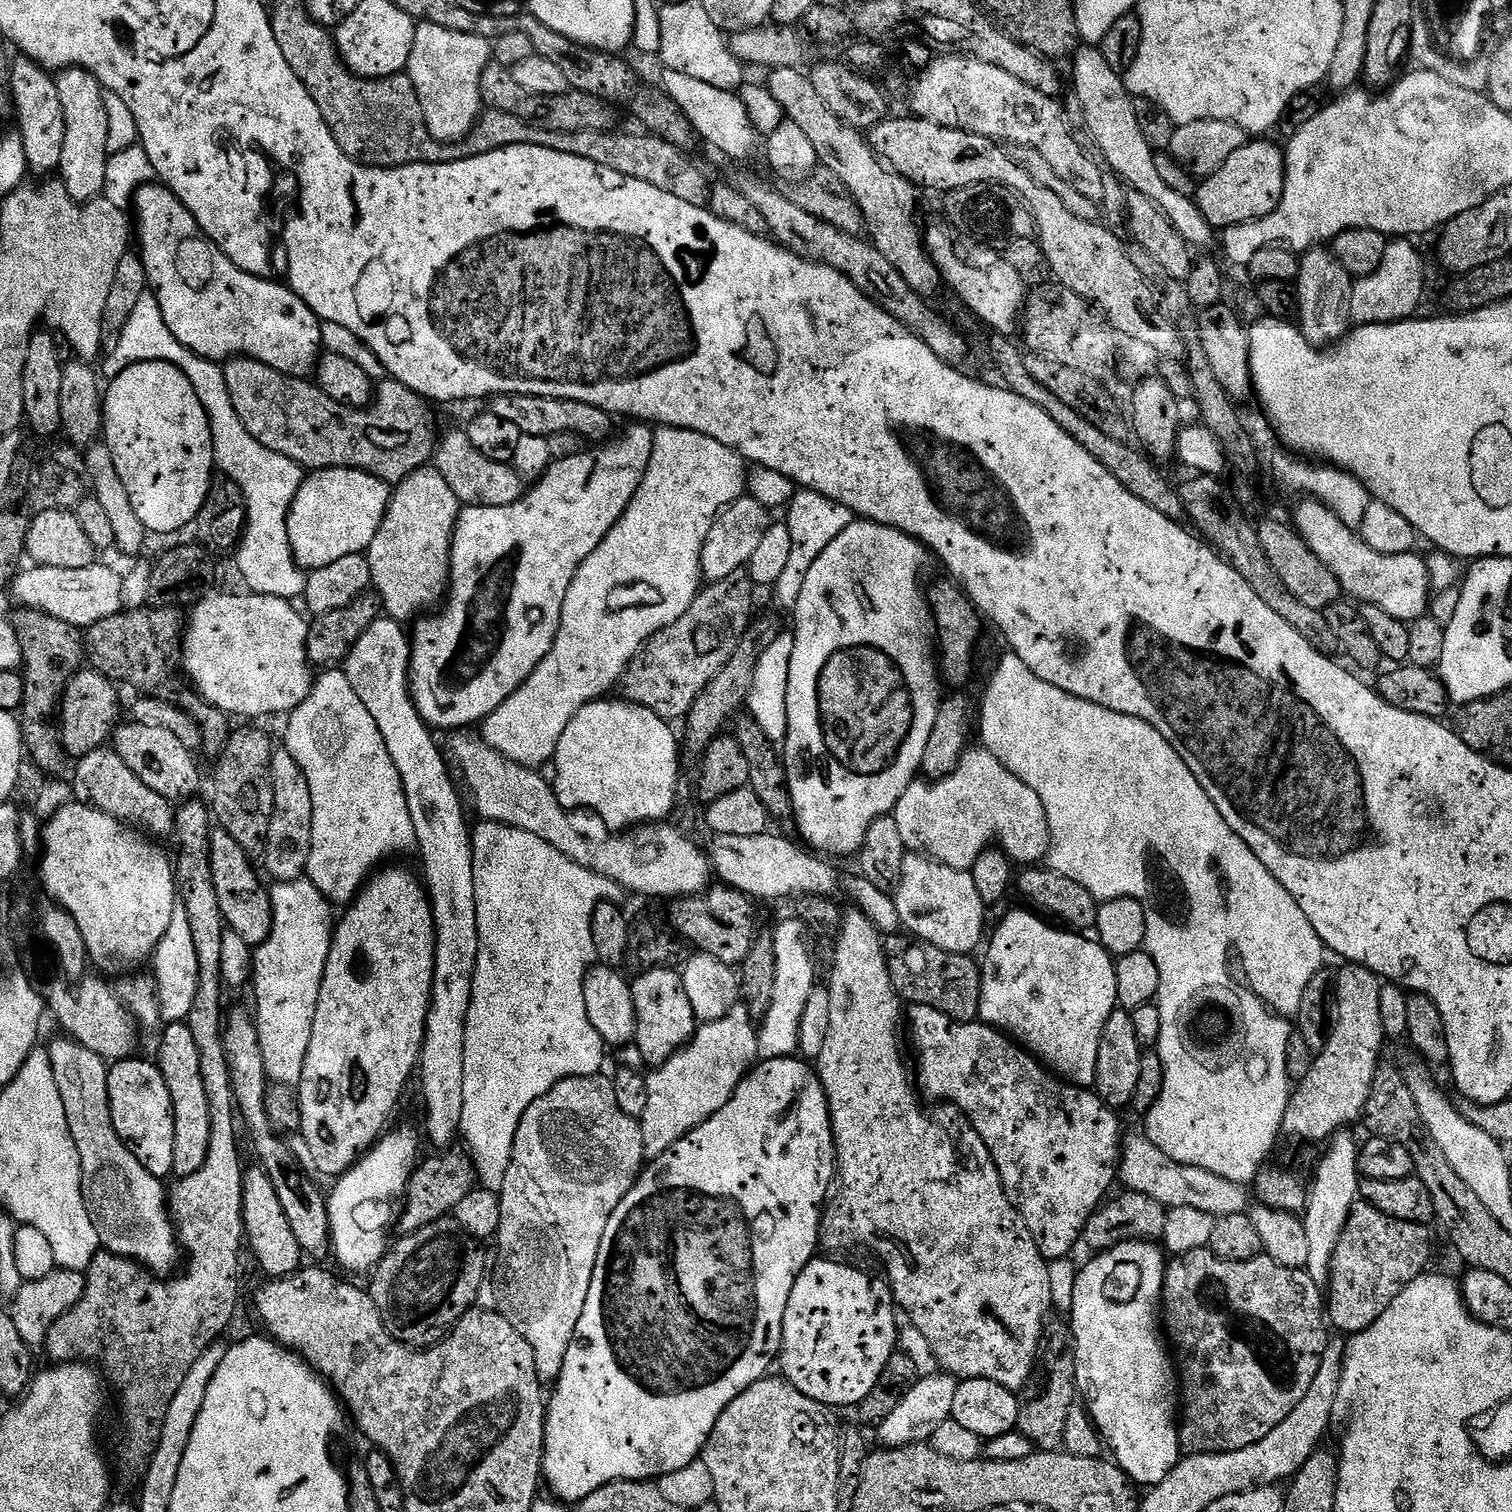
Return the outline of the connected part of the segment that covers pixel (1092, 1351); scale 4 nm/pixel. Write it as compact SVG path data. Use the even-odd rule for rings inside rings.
M1127 1240L1091 1258L1093 1260L1077 1274L1072 1284L1070 1327L1076 1350L1076 1391L1079 1399L1085 1400L1086 1411L1110 1452L1112 1448L1115 1463L1133 1484L1151 1486L1162 1482L1182 1458L1178 1427L1178 1368L1162 1335L1166 1252L1156 1242Z

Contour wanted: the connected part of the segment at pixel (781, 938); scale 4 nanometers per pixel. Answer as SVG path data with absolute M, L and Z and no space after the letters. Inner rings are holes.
M789 918L780 923L778 928L772 932L775 956L774 987L767 1014L761 1019L757 1031L759 1057L763 1060L793 1056L799 1051L799 1024L804 1008L806 1008L806 1002L816 988L816 982L814 982L816 968L806 942L807 932L804 924L795 918Z

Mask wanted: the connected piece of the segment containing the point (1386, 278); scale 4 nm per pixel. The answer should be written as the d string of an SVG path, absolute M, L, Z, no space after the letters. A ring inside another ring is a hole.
M1409 239L1389 241L1382 263L1374 273L1359 277L1352 285L1350 314L1355 325L1390 324L1411 319L1424 292L1424 264L1419 252Z

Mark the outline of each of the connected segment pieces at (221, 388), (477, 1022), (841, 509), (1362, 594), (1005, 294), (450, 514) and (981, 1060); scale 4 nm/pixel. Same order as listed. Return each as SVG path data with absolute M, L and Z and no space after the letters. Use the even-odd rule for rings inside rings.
M151 291L144 292L142 298L138 298L138 306L134 306L134 314L130 314L130 322L126 322L126 330L122 332L118 347L103 357L105 377L122 374L122 370L142 360L161 360L178 366L178 370L182 370L182 374L190 378L190 386L194 386L206 414L212 419L210 430L214 438L216 467L240 487L248 507L248 523L235 553L236 568L248 587L245 589L257 596L299 601L304 595L304 587L308 585L308 576L305 569L299 568L292 557L288 537L288 511L305 482L305 469L282 454L274 454L274 450L262 446L262 442L248 433L230 402L221 365L193 356L190 349L182 346L182 342L178 342L178 338L170 334L166 318L162 318L162 310Z
M479 821L473 827L472 830L472 857L474 858L474 904L477 907L477 925L478 925L478 962L475 963L474 974L474 990L472 991L472 997L470 998L470 1014L466 1018L466 1066L462 1070L462 1122L460 1123L459 1135L464 1136L464 1140L468 1143L467 1151L470 1153L470 1159L472 1165L476 1168L477 1181L483 1187L490 1189L494 1193L499 1193L500 1188L506 1182L506 1170L510 1166L510 1158L512 1157L512 1151L514 1150L514 1134L518 1134L518 1126L522 1122L522 1114L526 1114L526 1110L530 1110L530 1106L534 1102L538 1102L538 1098L542 1098L542 1094L546 1094L557 1084L562 1082L566 1078L571 1076L594 1076L599 1073L601 1076L613 1077L616 1075L616 1069L618 1067L617 1061L614 1062L610 1057L604 1056L606 1051L606 1045L604 1039L594 1030L594 1026L590 1026L590 1018L586 1018L586 998L584 997L584 980L585 974L591 968L591 966L597 961L596 951L594 950L594 940L592 932L592 916L594 909L601 903L602 900L610 901L612 903L623 903L626 898L626 893L620 884L614 882L612 879L606 878L604 875L598 875L597 872L590 871L588 868L583 867L581 864L575 863L568 856L562 854L561 851L555 850L549 843L542 840L542 838L535 837L528 830L518 830L517 827L508 827L502 823L494 823L492 821Z
M807 490L797 491L796 497L788 503L786 515L788 515L786 523L790 530L790 539L794 541L794 550L790 550L790 559L774 585L774 592L777 606L792 610L798 602L798 594L802 594L802 582L806 582L810 566L818 562L822 550L826 550L826 546L830 546L830 542L834 542L834 538L838 538L838 534L846 530L846 526L854 523L854 517L846 506L834 503L822 494Z
M1304 498L1296 508L1294 527L1301 538L1318 554L1318 562L1334 574L1345 597L1361 605L1373 604L1386 610L1393 618L1411 622L1429 615L1428 599L1434 596L1428 561L1415 551L1406 554L1378 554L1349 525L1344 524L1326 505L1318 500Z
M947 223L927 225L923 233L924 247L927 248L934 266L940 272L940 279L945 285L952 287L952 292L988 327L992 332L1000 332L1011 337L1018 328L1024 311L1026 289L1022 278L1006 262L1003 255L995 247L980 246L976 253L967 260L956 253L956 244L952 241L954 232Z
M435 467L419 468L395 485L382 526L378 526L378 534L374 534L366 553L372 588L391 619L415 621L445 599L452 574L452 536L461 507L454 490Z
M914 1004L906 1012L906 1032L912 1035L912 1048L916 1051L914 1076L918 1081L919 1091L923 1095L925 1092L932 1100L949 1100L954 1107L961 1108L968 1115L973 1130L980 1135L981 1142L988 1147L988 1152L992 1155L989 1156L991 1163L995 1164L996 1169L1000 1171L1000 1181L1004 1187L1004 1192L1008 1195L1008 1201L1020 1211L1020 1217L1028 1223L1030 1234L1034 1238L1038 1250L1044 1255L1044 1259L1055 1262L1055 1260L1062 1259L1063 1256L1070 1255L1072 1247L1081 1243L1086 1222L1095 1214L1097 1208L1105 1203L1106 1197L1109 1195L1107 1192L1111 1190L1112 1183L1114 1185L1117 1183L1118 1161L1122 1147L1120 1120L1116 1117L1119 1115L1113 1109L1106 1107L1095 1091L1075 1087L1057 1078L1031 1052L1025 1050L1019 1043L1013 1042L1005 1033L993 1028L990 1024L983 1022L960 1024L957 1020L951 1020L946 1014L934 1010L934 1006Z

